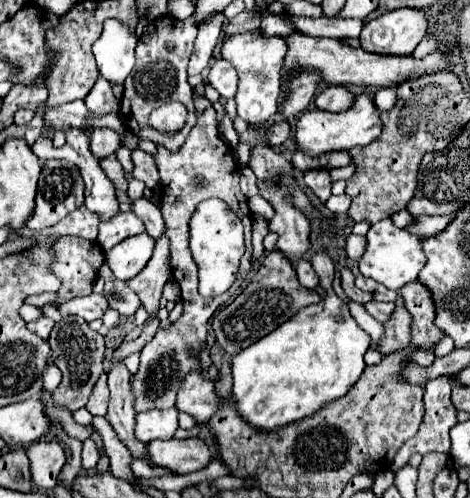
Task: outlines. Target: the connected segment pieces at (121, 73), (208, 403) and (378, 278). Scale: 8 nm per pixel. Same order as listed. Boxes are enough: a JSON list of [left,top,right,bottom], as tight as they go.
[[93,20,137,86],[175,372,223,424],[359,218,425,290]]

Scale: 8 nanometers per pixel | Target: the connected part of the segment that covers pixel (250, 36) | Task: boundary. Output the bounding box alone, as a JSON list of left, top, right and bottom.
[221,28,287,128]

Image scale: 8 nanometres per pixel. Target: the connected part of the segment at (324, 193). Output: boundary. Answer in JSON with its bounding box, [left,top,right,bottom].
[305,168,331,202]

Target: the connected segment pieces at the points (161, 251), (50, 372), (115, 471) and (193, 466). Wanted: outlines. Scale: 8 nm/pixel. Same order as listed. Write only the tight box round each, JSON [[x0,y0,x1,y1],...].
[[127,234,171,316],[43,366,61,392],[93,416,133,480],[149,438,213,474]]

